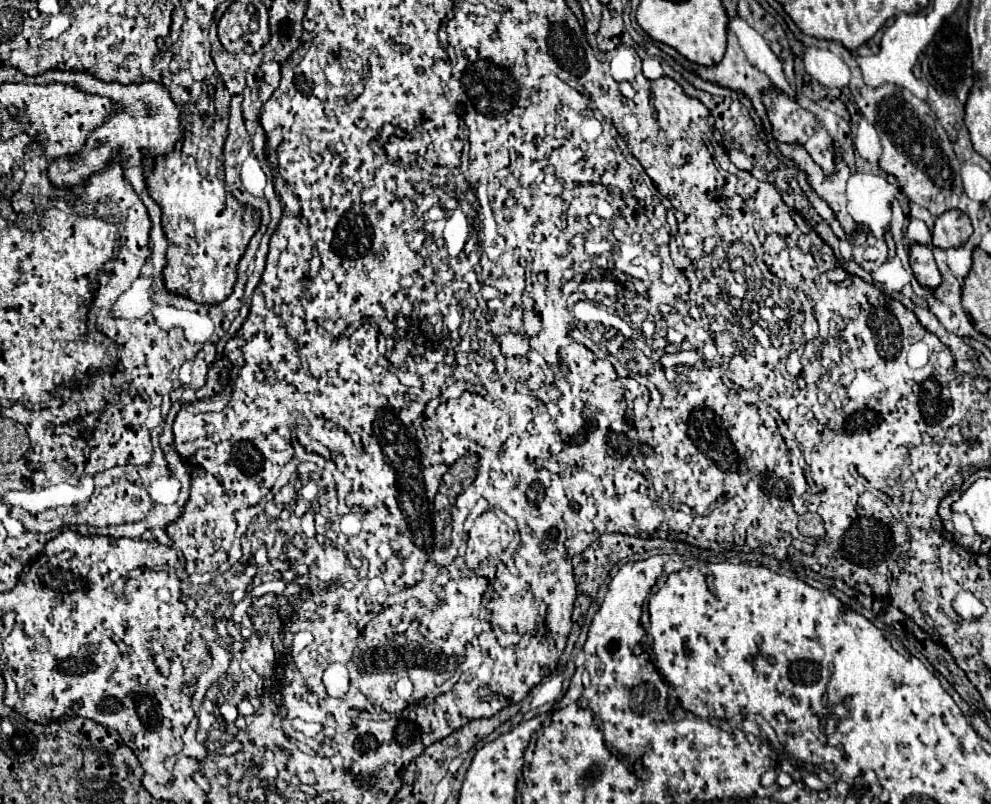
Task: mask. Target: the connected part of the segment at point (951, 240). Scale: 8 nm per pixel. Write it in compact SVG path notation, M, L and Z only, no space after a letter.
M948 210L936 218L932 236L934 236L934 246L942 250L958 248L972 236L972 224L968 216L962 214L960 210Z

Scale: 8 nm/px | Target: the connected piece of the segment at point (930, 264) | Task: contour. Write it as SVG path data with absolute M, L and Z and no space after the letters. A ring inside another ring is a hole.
M920 244L910 246L910 266L912 266L914 276L920 282L920 286L936 288L942 282L942 276L936 268L934 256L928 246L920 246Z

